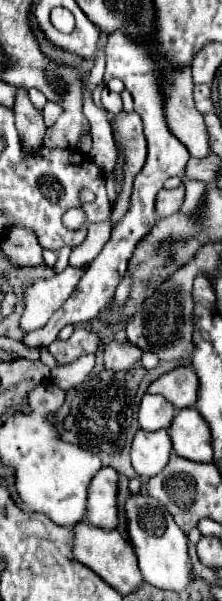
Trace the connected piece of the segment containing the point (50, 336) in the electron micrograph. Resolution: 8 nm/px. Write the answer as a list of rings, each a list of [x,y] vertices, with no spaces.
[[[112,34],[108,36],[108,44],[106,44],[106,72],[104,72],[104,86],[108,86],[108,82],[112,78],[120,78],[126,86],[126,90],[132,94],[134,98],[134,110],[142,116],[144,122],[144,132],[148,138],[148,158],[144,168],[136,174],[134,178],[134,190],[132,190],[132,198],[130,198],[130,208],[124,214],[122,220],[118,220],[112,228],[110,240],[104,244],[102,252],[92,260],[90,268],[86,270],[86,276],[82,276],[76,292],[72,294],[72,298],[68,298],[68,302],[48,320],[48,324],[36,332],[26,334],[26,338],[22,340],[26,346],[48,346],[50,342],[56,340],[60,328],[64,328],[66,324],[80,324],[80,322],[90,322],[98,316],[98,312],[112,300],[116,286],[120,284],[126,266],[128,266],[128,258],[136,246],[136,242],[150,232],[150,228],[156,222],[156,214],[154,214],[154,198],[158,194],[158,190],[162,188],[162,182],[166,182],[166,178],[170,176],[178,176],[184,186],[186,186],[186,200],[184,200],[184,210],[190,212],[192,204],[200,202],[206,184],[204,182],[192,182],[190,178],[184,178],[184,166],[188,164],[188,150],[180,144],[180,140],[166,128],[166,120],[164,120],[164,112],[162,112],[162,94],[158,90],[158,68],[156,62],[148,56],[148,48],[140,48],[138,44],[134,44],[132,40],[124,38],[122,34]]]

